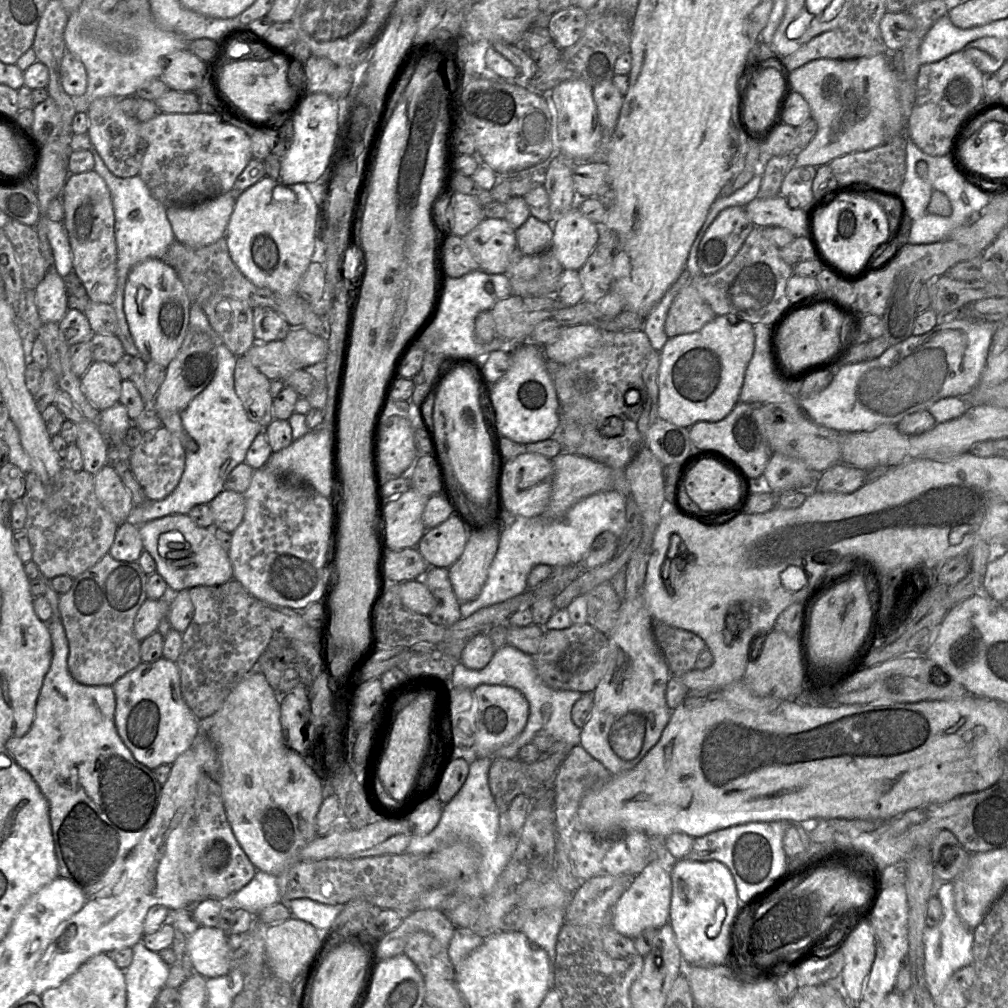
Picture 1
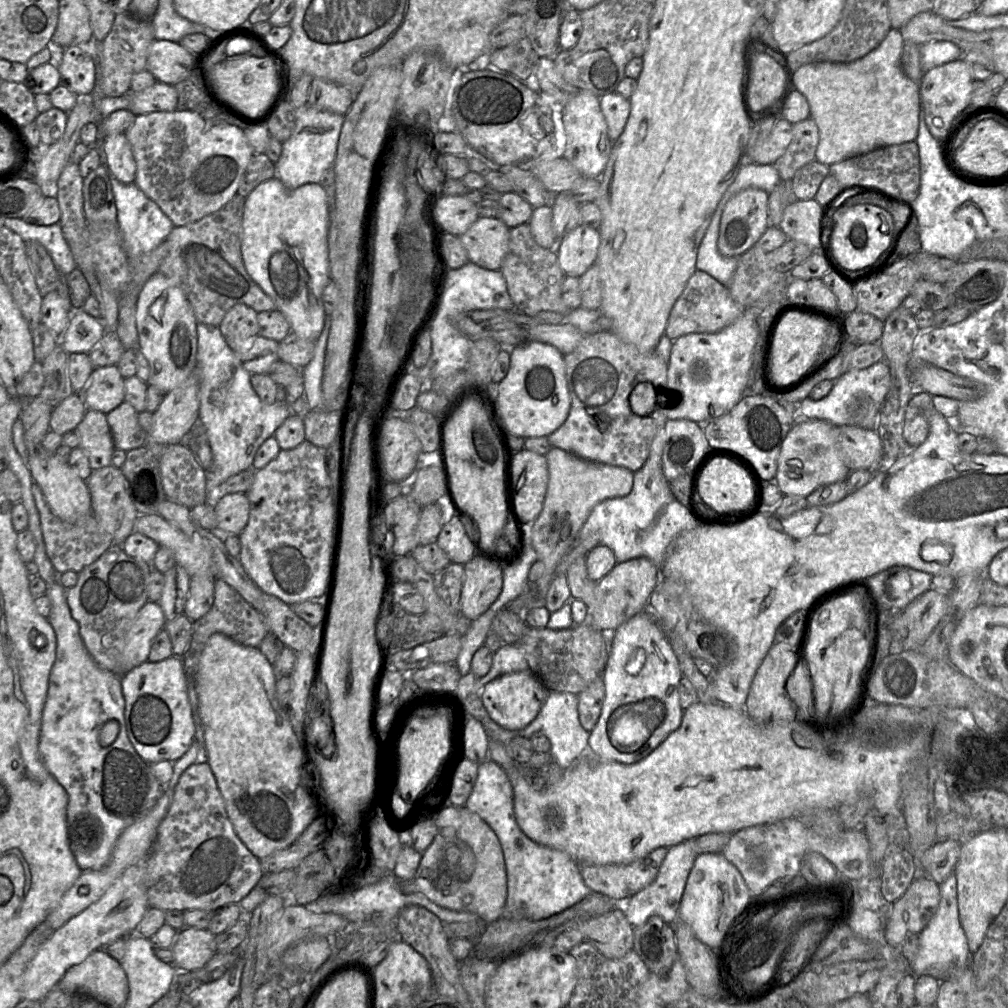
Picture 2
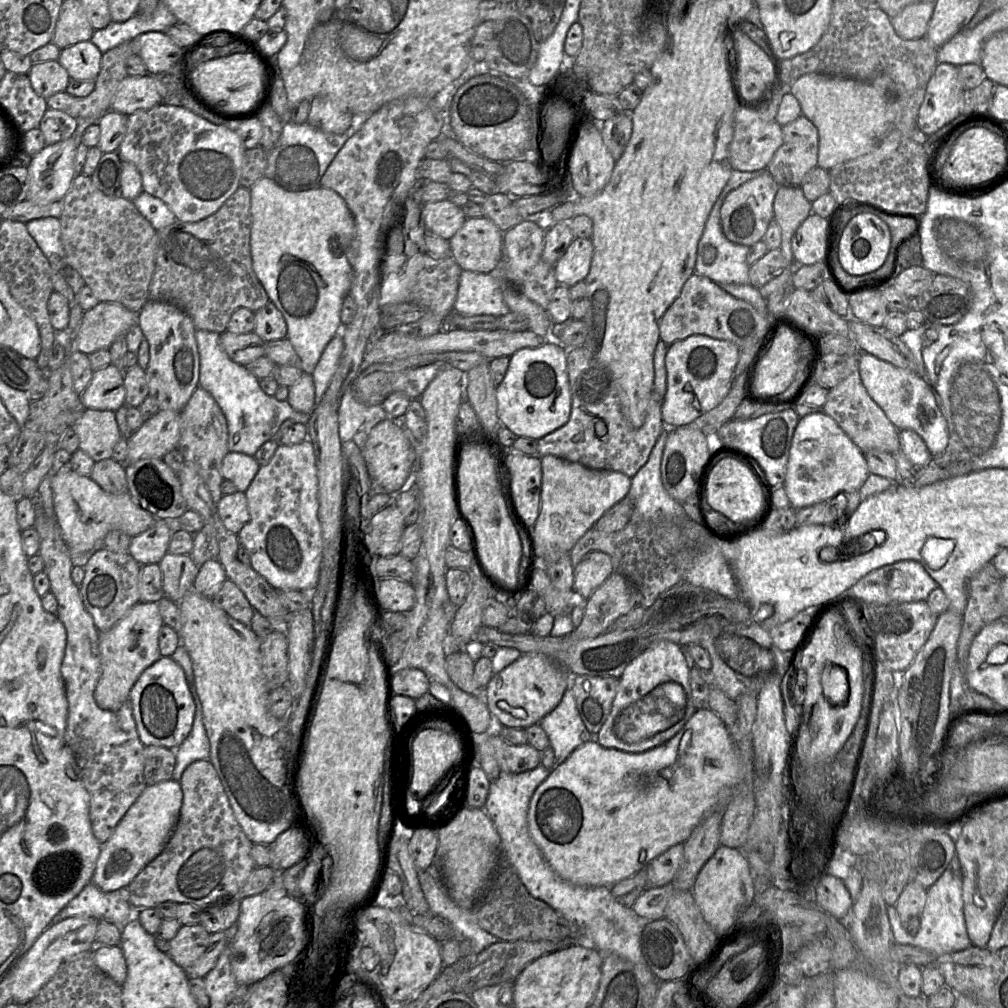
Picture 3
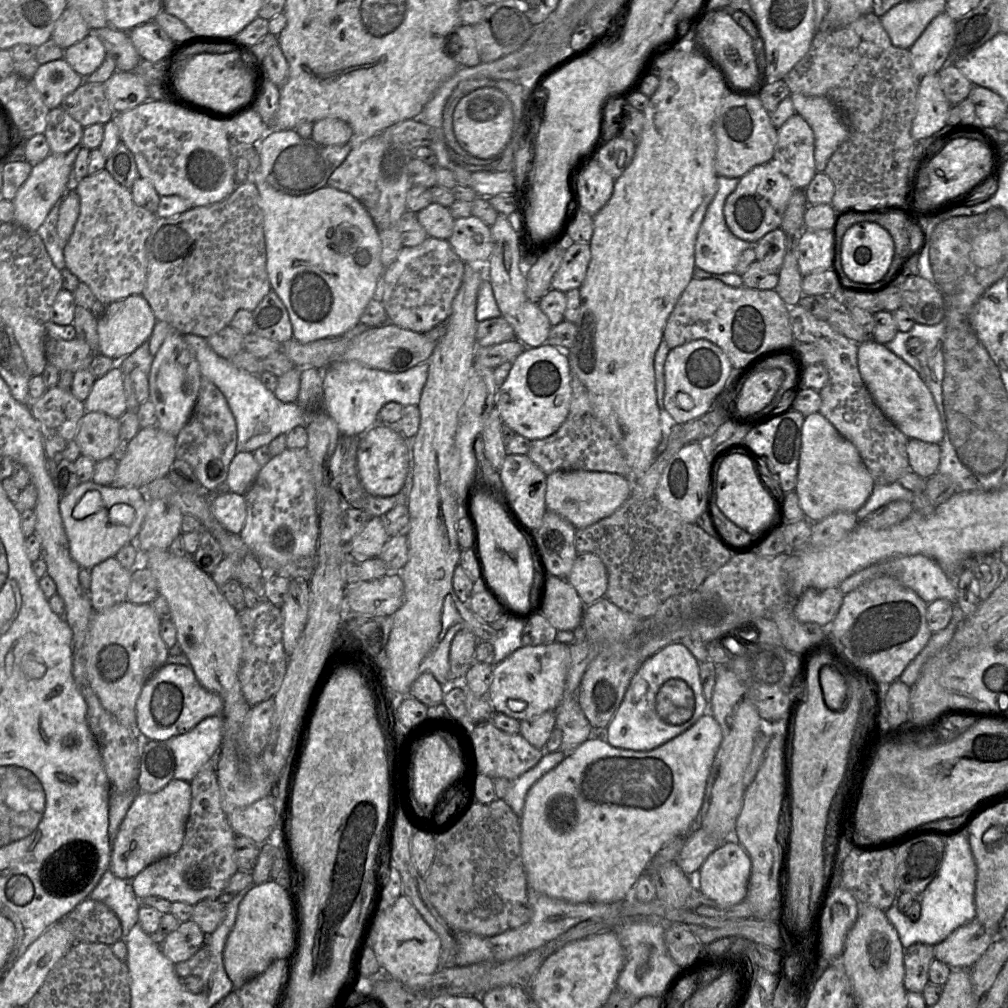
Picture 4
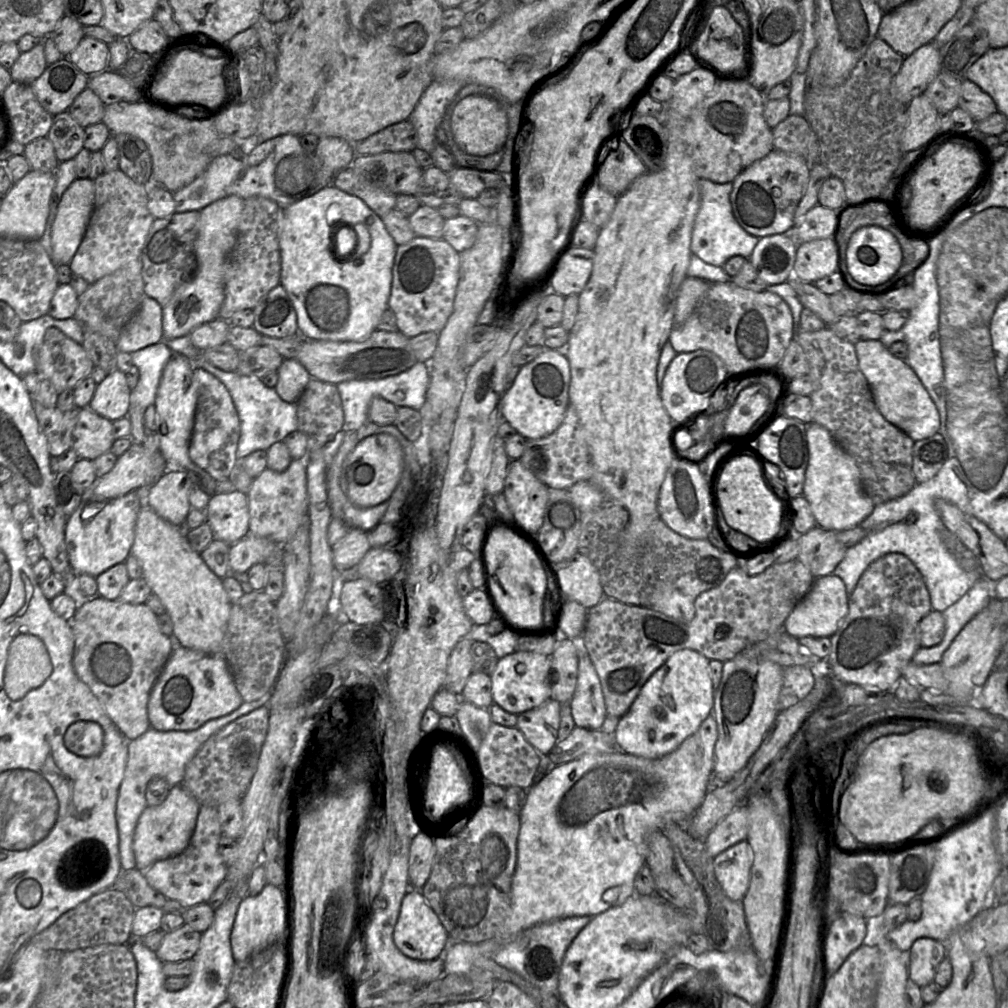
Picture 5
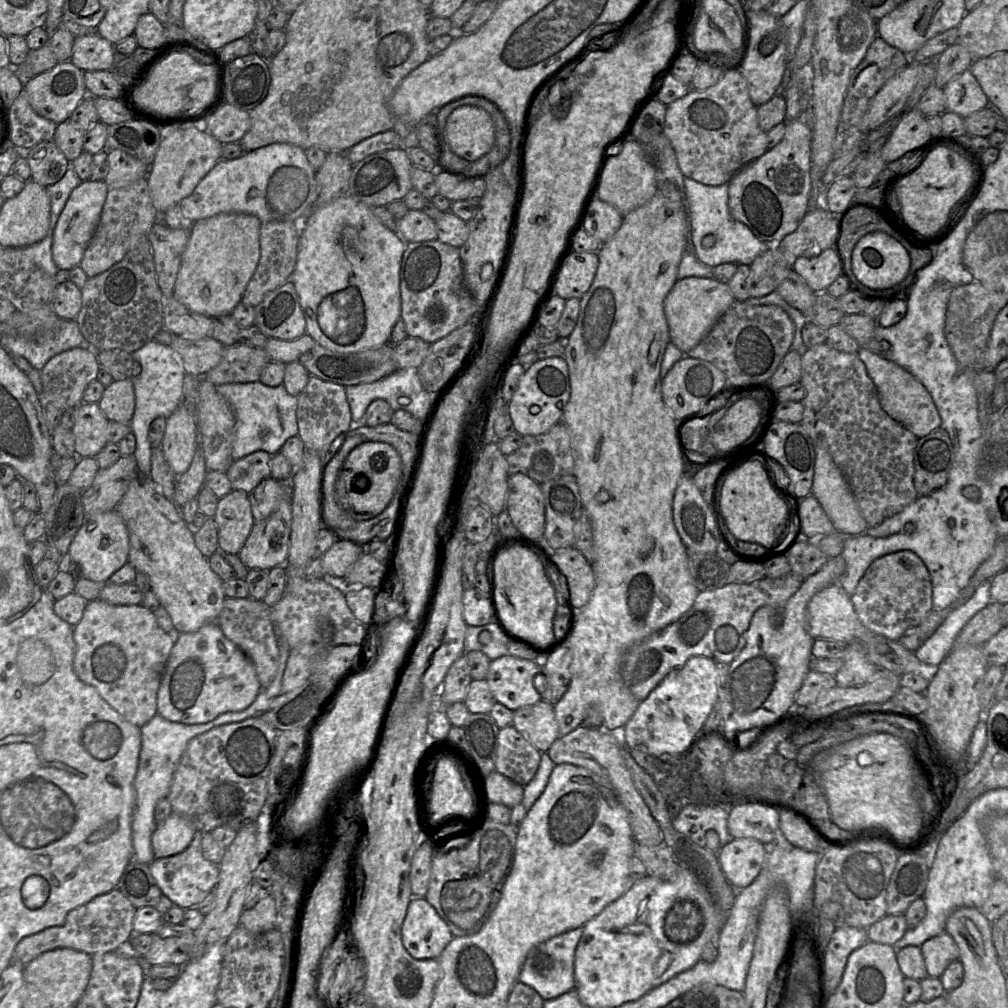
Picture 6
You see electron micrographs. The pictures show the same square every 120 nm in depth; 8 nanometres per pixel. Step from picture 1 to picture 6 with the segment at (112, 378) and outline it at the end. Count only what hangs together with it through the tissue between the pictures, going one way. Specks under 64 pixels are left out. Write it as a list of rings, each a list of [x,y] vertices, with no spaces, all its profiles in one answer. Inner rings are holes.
[[[132,378],[114,380],[104,389],[98,405],[110,421],[130,425],[135,411],[135,391]]]

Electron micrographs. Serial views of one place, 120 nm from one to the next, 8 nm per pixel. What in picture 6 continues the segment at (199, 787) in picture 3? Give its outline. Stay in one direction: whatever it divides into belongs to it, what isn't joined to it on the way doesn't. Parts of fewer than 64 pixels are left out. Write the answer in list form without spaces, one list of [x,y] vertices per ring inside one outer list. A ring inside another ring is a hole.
[[[196,831],[184,851],[164,858],[155,858],[149,864],[150,872],[162,894],[183,909],[200,903],[216,887],[218,882],[219,866],[203,857],[202,837],[203,833]]]

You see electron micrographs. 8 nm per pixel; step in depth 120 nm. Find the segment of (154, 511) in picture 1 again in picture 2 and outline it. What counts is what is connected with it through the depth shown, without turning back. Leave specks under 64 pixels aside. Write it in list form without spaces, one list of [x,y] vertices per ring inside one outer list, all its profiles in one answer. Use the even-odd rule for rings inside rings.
[[[197,323],[197,367],[201,373],[199,419],[207,430],[207,438],[212,451],[212,465],[205,471],[206,503],[216,506],[216,502],[226,493],[222,493],[222,484],[230,477],[253,467],[258,448],[292,413],[285,403],[263,403],[251,385],[251,373],[246,370],[234,352],[226,343],[218,327]]]

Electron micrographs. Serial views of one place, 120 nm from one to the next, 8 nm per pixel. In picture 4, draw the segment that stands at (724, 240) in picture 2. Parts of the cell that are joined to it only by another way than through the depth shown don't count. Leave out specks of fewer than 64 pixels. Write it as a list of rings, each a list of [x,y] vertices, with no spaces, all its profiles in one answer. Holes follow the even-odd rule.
[[[772,160],[752,168],[739,179],[736,189],[726,199],[724,217],[728,228],[736,237],[756,244],[768,232],[780,228],[794,191],[791,181]]]

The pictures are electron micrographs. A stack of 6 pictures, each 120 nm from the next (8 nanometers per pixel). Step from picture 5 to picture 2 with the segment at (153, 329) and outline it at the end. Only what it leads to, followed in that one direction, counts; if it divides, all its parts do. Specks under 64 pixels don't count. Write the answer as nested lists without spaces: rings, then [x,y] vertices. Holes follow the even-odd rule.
[[[74,310],[62,335],[56,336],[58,346],[61,346],[68,353],[89,354],[104,333],[103,324],[96,318],[83,310]]]

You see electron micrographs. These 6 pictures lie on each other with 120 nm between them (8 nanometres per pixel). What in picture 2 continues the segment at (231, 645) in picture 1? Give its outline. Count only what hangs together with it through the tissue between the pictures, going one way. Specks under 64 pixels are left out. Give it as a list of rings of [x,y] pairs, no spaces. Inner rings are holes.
[[[216,578],[214,584],[214,602],[211,609],[198,621],[193,622],[193,629],[191,634],[191,640],[187,651],[184,653],[182,657],[182,664],[184,668],[184,672],[186,674],[187,682],[195,681],[195,688],[196,688],[196,674],[198,671],[198,666],[200,662],[200,658],[202,652],[207,644],[209,638],[215,633],[221,633],[233,641],[249,647],[257,647],[263,638],[268,634],[269,630],[266,625],[265,619],[263,615],[258,612],[255,608],[253,608],[234,588],[232,588],[228,583],[224,580]]]

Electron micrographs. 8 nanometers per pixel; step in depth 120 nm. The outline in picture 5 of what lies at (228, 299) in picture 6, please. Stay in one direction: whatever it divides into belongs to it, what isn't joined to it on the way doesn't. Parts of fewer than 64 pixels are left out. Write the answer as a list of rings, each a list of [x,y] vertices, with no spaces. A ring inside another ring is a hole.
[[[231,195],[212,202],[200,210],[198,234],[195,241],[197,268],[194,276],[173,293],[162,312],[163,340],[188,336],[200,325],[218,318],[225,298],[225,262],[236,242],[237,226],[244,199]]]

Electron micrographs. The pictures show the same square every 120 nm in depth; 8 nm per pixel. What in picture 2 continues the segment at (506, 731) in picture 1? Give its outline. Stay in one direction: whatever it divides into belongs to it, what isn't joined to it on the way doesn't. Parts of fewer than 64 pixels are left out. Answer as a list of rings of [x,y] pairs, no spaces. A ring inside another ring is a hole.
[[[530,670],[509,673],[490,681],[480,691],[484,707],[491,719],[506,730],[519,730],[529,725],[538,715],[549,695],[549,690]]]

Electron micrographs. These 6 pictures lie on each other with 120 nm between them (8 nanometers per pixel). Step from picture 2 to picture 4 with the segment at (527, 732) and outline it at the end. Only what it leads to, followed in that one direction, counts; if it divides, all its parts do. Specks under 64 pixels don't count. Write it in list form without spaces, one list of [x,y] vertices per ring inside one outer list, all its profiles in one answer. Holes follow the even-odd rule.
[[[576,695],[566,696],[555,710],[555,715],[555,727],[562,731],[562,743],[559,750],[563,751],[566,757],[566,754],[573,752],[580,744],[589,739],[592,726],[584,715],[576,699]]]

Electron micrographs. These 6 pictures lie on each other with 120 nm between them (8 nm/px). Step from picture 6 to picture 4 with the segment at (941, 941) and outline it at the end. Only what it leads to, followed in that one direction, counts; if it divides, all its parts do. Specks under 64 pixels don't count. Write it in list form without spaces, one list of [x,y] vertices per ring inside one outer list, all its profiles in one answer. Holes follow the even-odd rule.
[[[916,943],[904,949],[904,987],[907,992],[922,993],[929,983],[928,972],[934,960],[933,946]]]

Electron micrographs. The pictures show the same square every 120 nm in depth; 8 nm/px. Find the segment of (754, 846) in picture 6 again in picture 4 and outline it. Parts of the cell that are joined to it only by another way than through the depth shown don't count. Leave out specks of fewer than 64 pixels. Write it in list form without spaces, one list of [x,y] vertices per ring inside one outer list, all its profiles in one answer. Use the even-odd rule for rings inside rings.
[[[732,835],[707,857],[699,871],[693,873],[695,875],[688,876],[693,889],[698,888],[707,898],[722,907],[730,907],[746,898],[750,873],[750,858]]]

